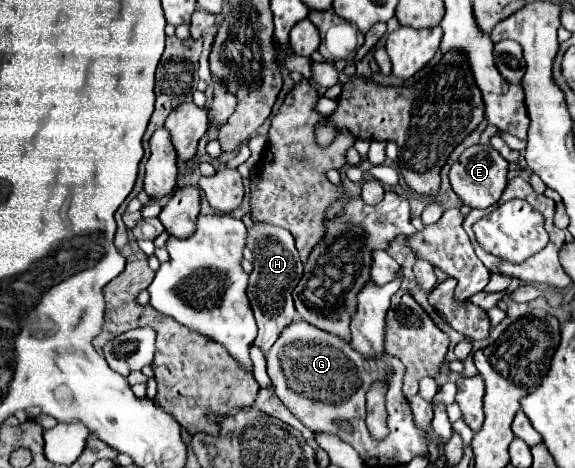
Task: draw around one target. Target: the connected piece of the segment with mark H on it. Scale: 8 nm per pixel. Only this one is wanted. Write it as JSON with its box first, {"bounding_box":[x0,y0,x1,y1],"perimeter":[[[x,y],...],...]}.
{"bounding_box":[248,224,302,352],"perimeter":[[[254,224],[254,228],[248,230],[248,246],[254,250],[254,270],[250,274],[248,298],[260,328],[254,344],[260,346],[264,352],[268,352],[270,346],[282,334],[282,330],[296,318],[292,290],[302,278],[302,262],[294,246],[294,236],[278,226]]]}

